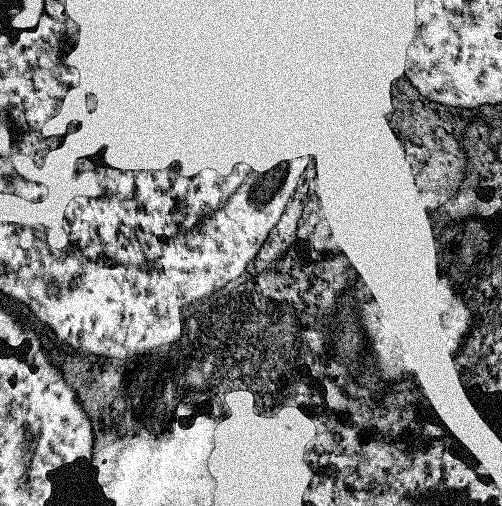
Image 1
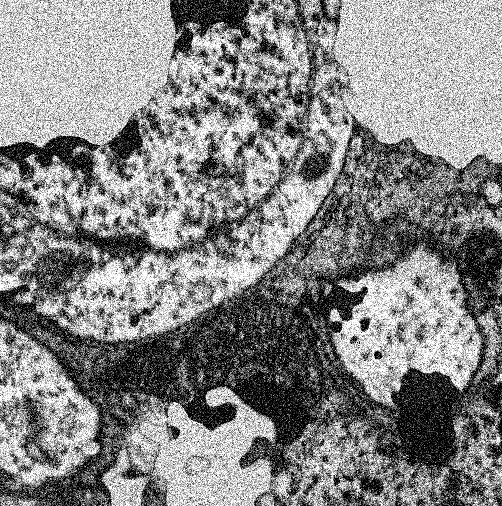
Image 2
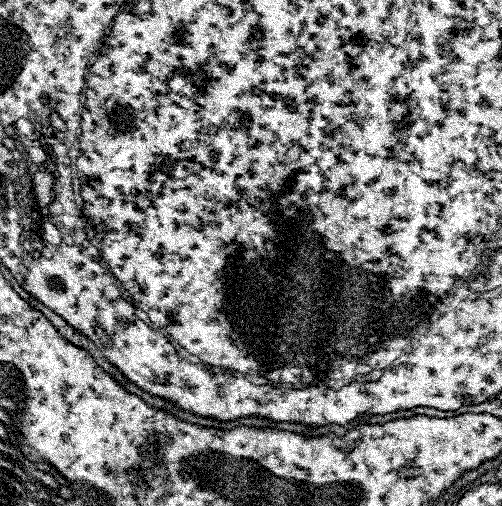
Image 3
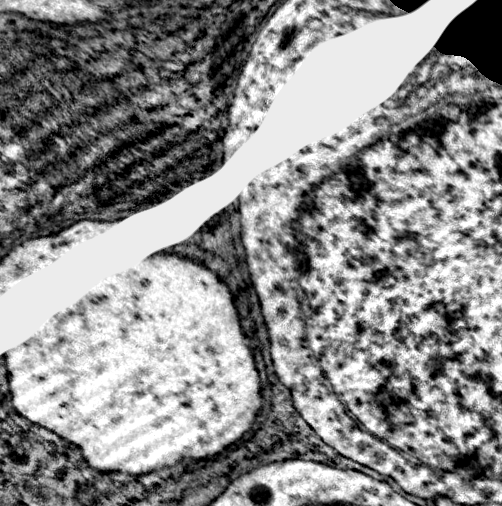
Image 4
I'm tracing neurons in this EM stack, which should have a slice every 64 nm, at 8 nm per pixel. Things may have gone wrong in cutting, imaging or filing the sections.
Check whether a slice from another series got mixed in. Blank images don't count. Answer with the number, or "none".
3

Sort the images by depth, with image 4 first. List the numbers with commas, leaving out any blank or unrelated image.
4, 2, 1

